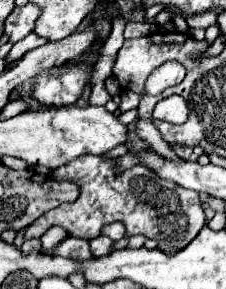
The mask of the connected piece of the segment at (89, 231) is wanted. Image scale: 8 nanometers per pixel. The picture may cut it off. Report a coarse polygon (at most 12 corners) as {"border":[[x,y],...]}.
{"border":[[79,156],[48,176],[73,180],[73,204],[25,228],[91,240],[111,222],[165,254],[205,226],[199,194],[145,166]]}

